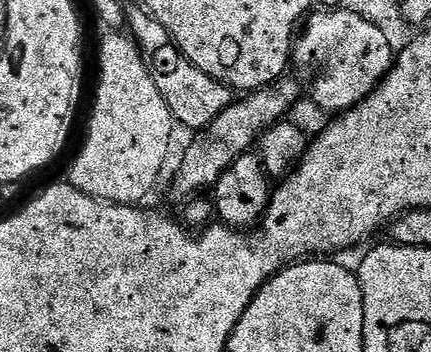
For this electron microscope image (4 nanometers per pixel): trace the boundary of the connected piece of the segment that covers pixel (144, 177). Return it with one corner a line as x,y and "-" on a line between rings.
111,30
99,44
99,89
95,92
95,109
91,112
91,125
87,128
87,141
79,157
71,164
69,182
77,190
109,204
138,205
151,191
156,191
157,176
164,165
169,136
173,127
171,111
161,98
161,90
153,86
143,55
130,35

